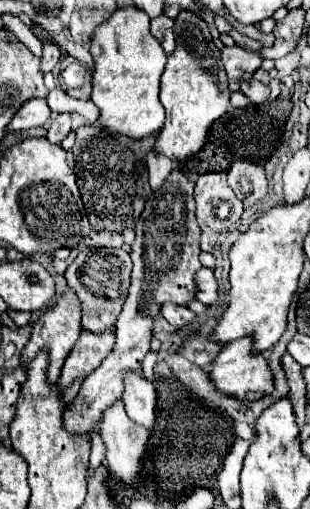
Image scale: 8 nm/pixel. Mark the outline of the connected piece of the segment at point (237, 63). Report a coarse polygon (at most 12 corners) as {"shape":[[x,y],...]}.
{"shape":[[233,45],[221,49],[229,79],[255,73],[263,60]]}

